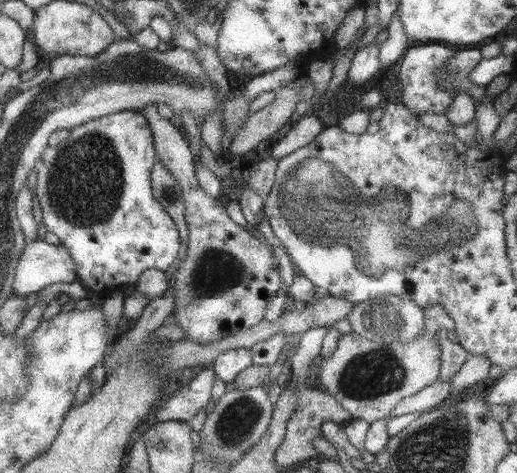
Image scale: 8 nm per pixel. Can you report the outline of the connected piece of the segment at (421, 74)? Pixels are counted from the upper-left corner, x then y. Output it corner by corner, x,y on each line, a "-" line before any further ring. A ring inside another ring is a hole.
425,42
409,45
399,58
395,71
399,88
398,99
415,116
418,116
421,112
444,114
449,104
451,104
452,98
455,96
454,92
442,88
438,84
438,80
441,77
446,77
444,76
446,73
444,64
450,56
453,56
455,51
454,46
443,47
443,45
435,42

